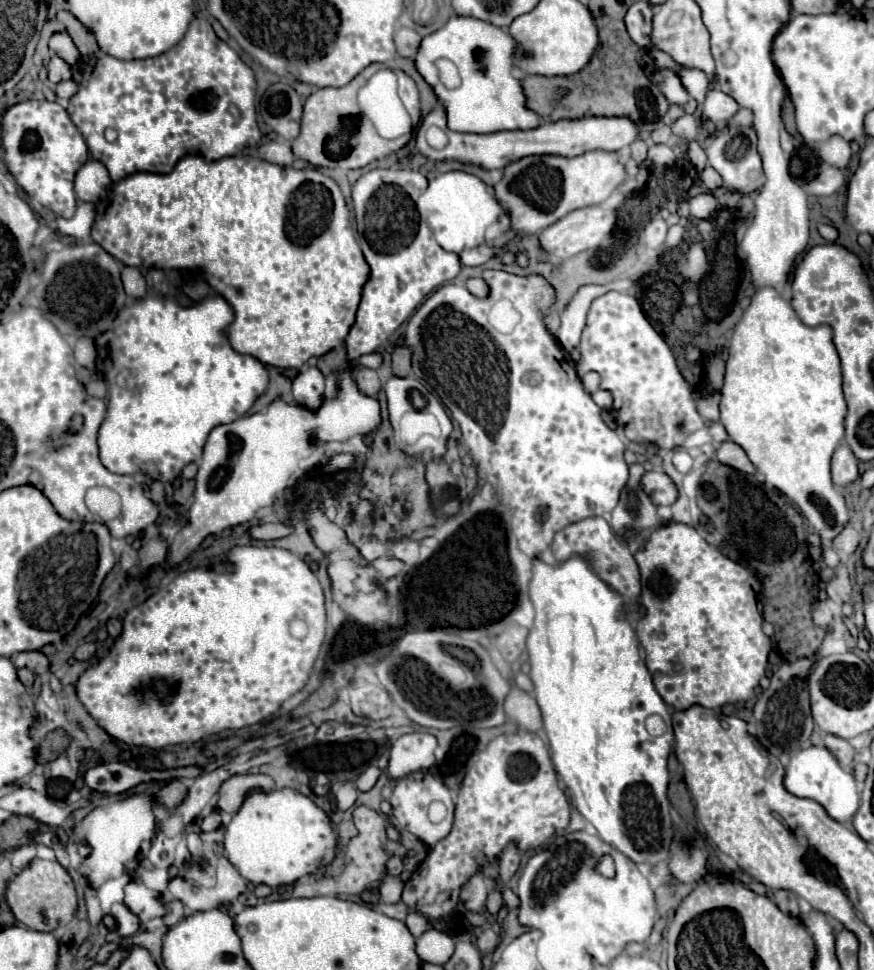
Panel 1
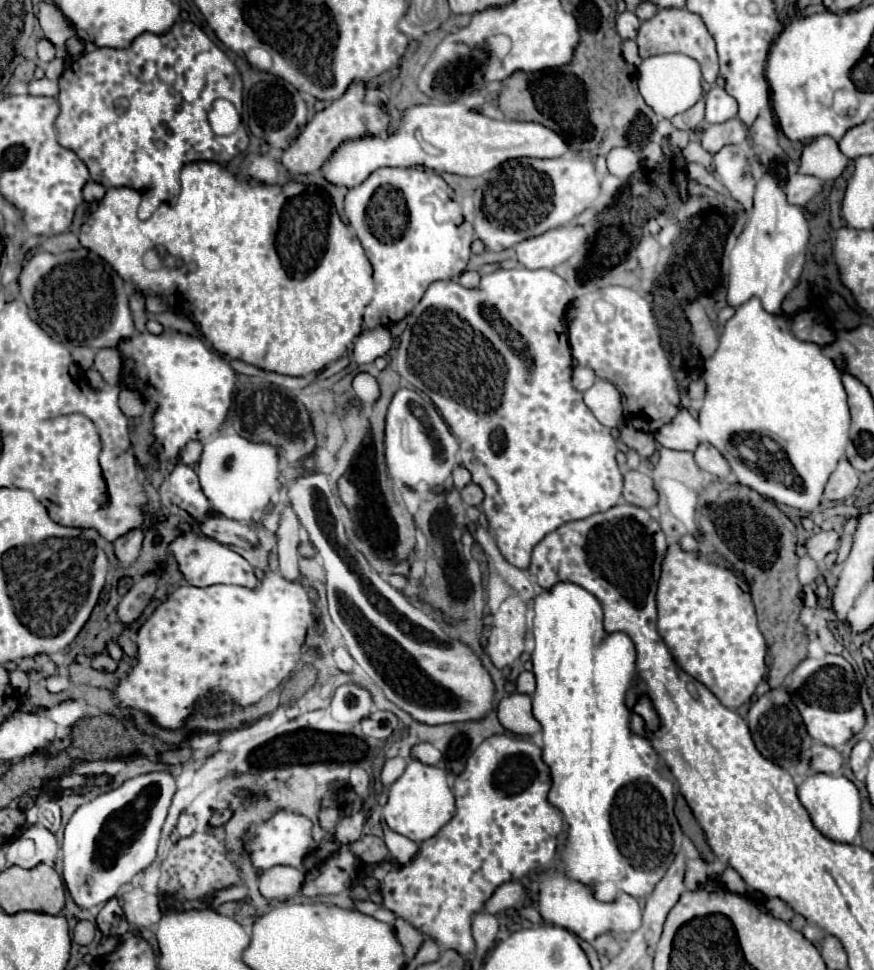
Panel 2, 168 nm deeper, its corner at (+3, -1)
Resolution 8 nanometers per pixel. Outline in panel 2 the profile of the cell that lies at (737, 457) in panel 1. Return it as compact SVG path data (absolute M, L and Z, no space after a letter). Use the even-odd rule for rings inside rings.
M699 443L699 447L695 449L693 457L695 457L697 467L701 471L707 471L707 473L711 473L715 477L725 477L725 475L731 473L729 463L725 461L725 457L709 443Z

